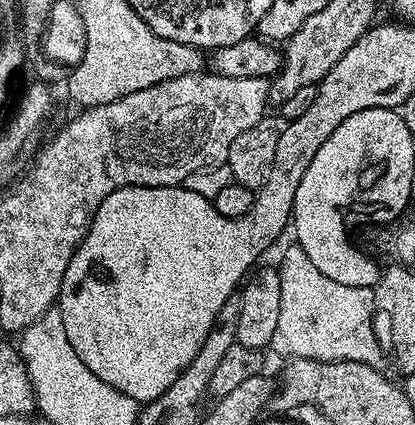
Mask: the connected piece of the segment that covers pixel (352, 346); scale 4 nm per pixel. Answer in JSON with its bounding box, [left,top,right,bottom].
[271,245,387,368]

